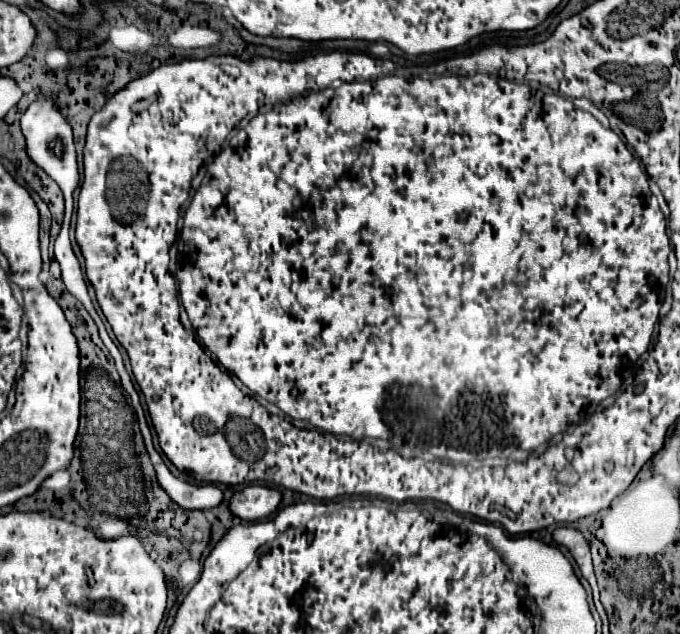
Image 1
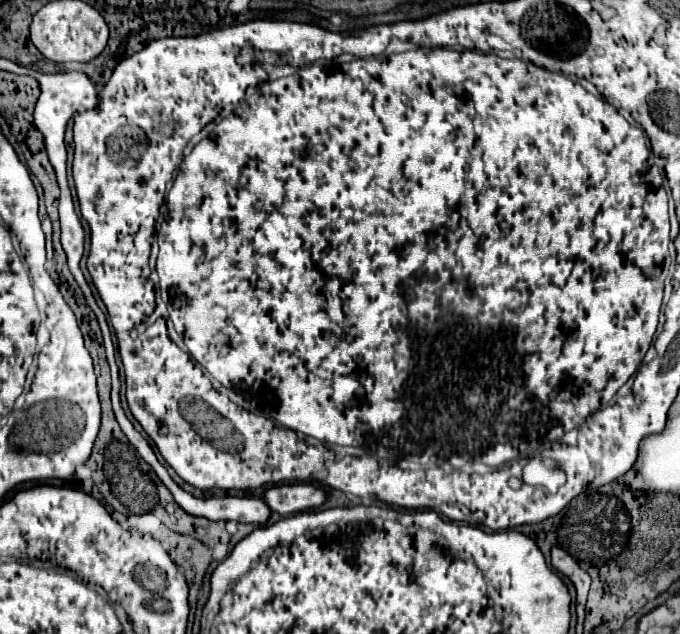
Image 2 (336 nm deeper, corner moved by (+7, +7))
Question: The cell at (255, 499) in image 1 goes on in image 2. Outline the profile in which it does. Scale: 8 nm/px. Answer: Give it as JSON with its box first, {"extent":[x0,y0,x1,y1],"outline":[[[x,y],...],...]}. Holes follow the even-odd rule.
{"extent":[265,483,329,515],"outline":[[[285,483],[285,485],[275,485],[265,491],[265,503],[281,513],[281,515],[293,515],[293,513],[303,513],[309,509],[321,507],[329,495],[311,483]]]}

